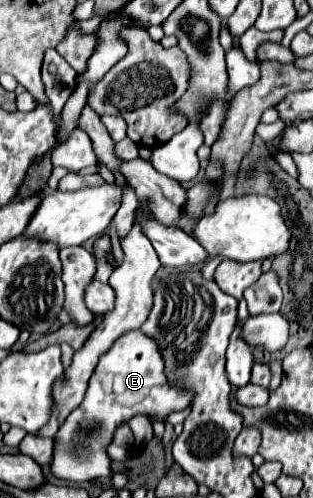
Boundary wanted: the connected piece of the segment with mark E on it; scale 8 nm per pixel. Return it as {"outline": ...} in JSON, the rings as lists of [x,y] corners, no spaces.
{"outline":[[[127,331],[125,335],[121,335],[113,347],[107,351],[107,355],[103,355],[89,379],[89,389],[85,393],[85,399],[81,401],[81,405],[71,411],[71,415],[65,419],[65,423],[61,425],[59,433],[57,433],[57,443],[55,443],[55,451],[53,451],[53,461],[51,461],[51,471],[55,473],[55,477],[67,479],[67,481],[91,481],[97,477],[105,477],[109,475],[109,465],[111,459],[107,457],[107,445],[113,439],[113,431],[119,423],[129,421],[133,415],[141,413],[141,415],[157,415],[161,419],[165,419],[165,415],[169,411],[179,411],[183,407],[187,407],[191,403],[189,395],[183,395],[179,389],[169,387],[167,377],[163,373],[163,359],[161,353],[157,349],[157,343],[143,335],[141,331]]]}

